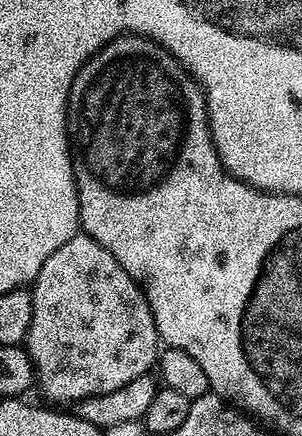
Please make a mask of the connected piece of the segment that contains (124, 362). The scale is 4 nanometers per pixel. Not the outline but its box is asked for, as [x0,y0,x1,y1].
[23,234,158,406]

